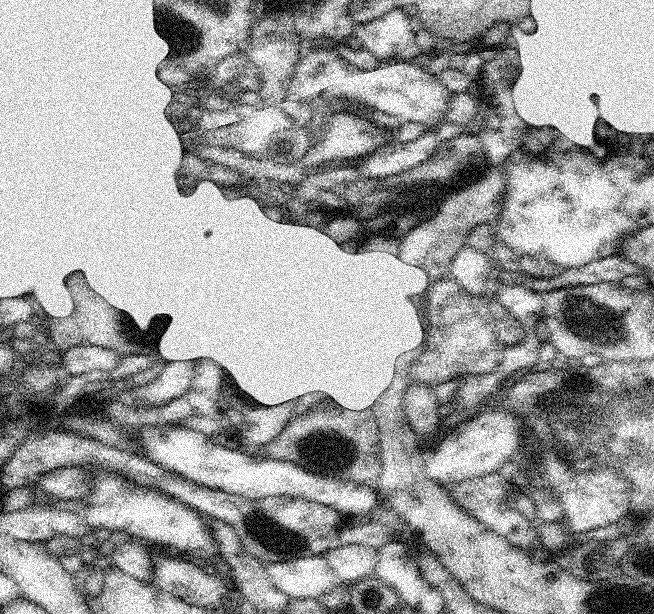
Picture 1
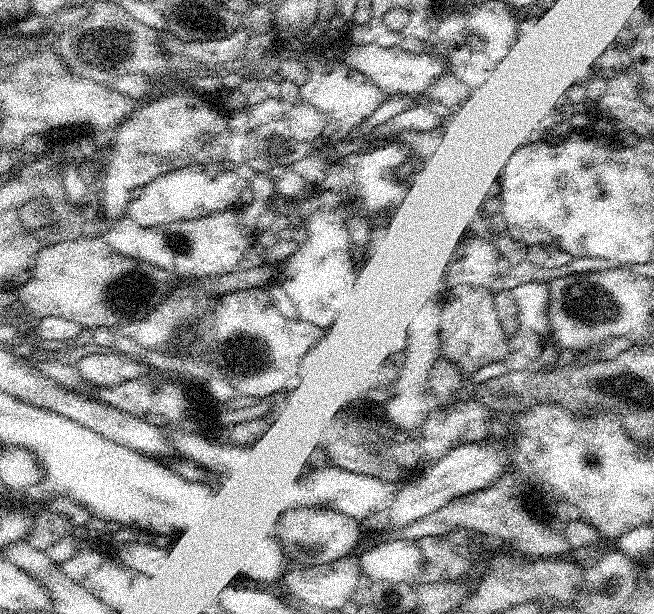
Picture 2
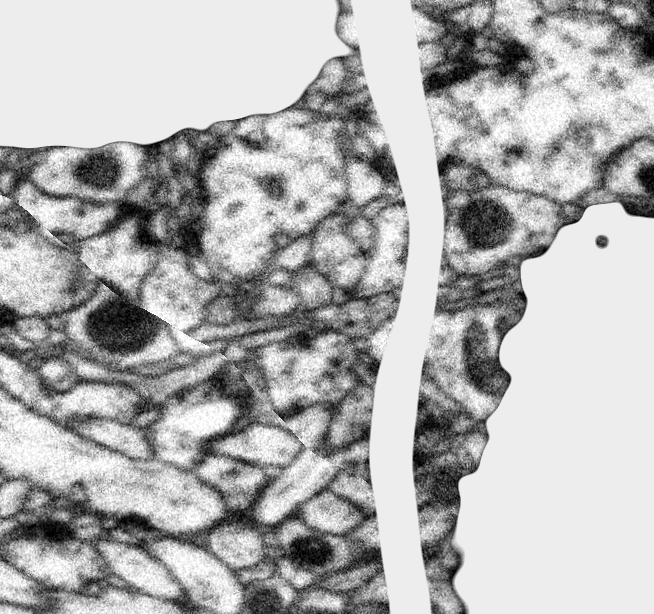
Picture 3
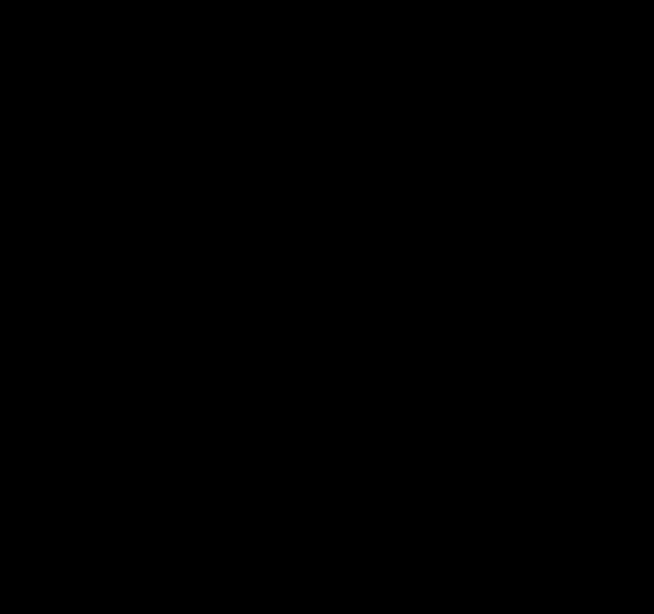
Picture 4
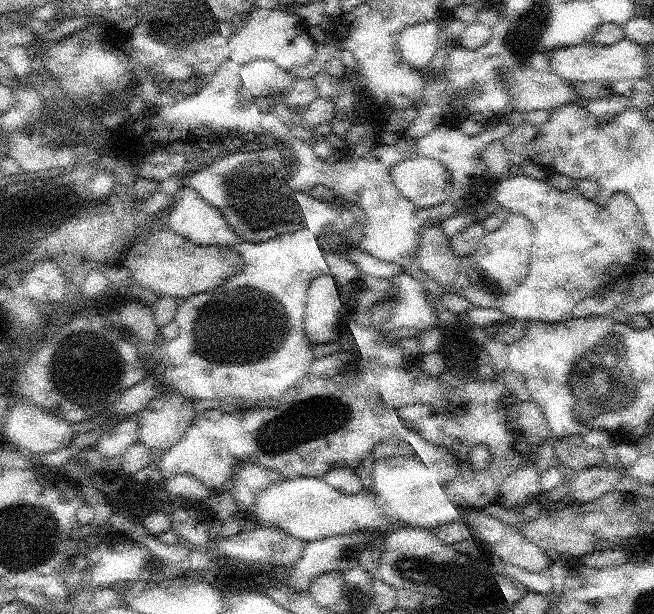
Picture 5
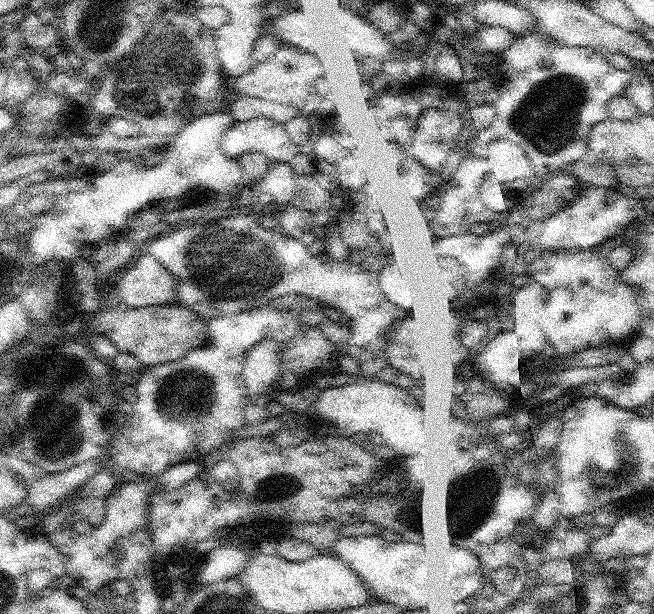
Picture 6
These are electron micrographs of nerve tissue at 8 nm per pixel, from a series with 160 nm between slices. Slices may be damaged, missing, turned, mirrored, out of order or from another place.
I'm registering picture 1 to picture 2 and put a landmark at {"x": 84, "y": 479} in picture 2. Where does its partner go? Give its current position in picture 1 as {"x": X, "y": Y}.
{"x": 103, "y": 496}

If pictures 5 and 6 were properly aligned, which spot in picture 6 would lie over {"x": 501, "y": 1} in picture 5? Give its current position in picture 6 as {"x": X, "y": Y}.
{"x": 514, "y": 79}

